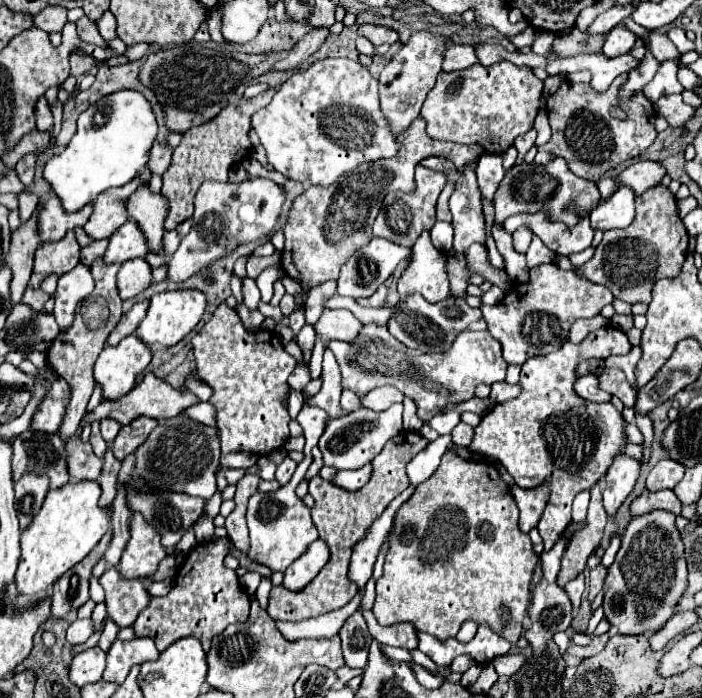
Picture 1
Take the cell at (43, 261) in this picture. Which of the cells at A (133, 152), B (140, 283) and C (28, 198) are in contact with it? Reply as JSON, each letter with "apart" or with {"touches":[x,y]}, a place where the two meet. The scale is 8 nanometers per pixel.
{"A":"apart","B":"apart","C":"apart"}

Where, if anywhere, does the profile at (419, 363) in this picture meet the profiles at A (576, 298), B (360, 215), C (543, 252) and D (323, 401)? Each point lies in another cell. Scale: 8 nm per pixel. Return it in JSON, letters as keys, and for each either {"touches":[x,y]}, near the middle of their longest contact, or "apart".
{"A":{"touches":[500,344]},"B":"apart","C":"apart","D":{"touches":[338,365]}}

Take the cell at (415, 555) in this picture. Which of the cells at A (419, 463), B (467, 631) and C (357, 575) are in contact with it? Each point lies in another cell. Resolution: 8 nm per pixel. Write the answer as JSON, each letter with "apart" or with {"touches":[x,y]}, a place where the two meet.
{"A":{"touches":[435,470]},"B":{"touches":[463,622]},"C":{"touches":[396,513]}}

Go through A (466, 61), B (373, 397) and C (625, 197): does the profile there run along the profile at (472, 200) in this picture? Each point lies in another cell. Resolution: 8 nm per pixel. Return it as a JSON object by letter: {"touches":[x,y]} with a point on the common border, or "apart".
{"A":"apart","B":"apart","C":"apart"}

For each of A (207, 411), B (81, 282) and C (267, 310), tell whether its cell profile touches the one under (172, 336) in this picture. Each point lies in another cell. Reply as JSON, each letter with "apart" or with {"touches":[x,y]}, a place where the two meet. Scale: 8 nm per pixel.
{"A":"apart","B":"apart","C":"apart"}

